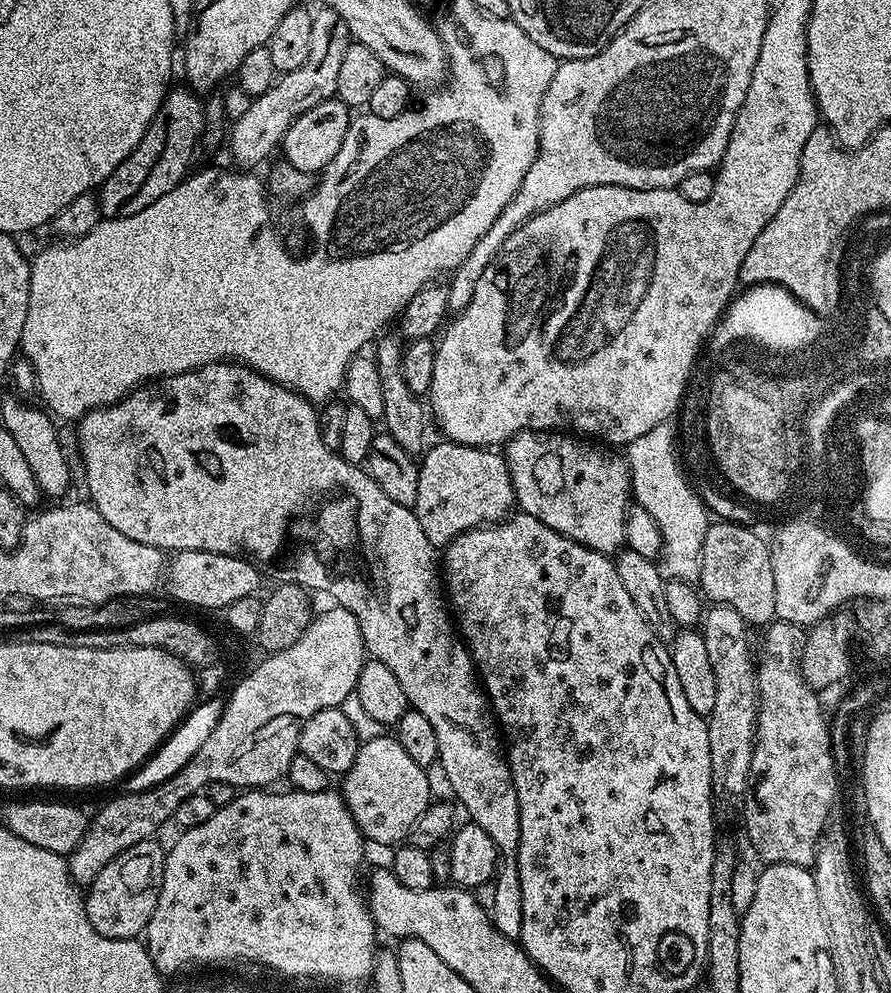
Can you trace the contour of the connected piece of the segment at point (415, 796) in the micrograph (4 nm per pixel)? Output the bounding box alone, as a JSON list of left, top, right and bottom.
[342,734,428,845]

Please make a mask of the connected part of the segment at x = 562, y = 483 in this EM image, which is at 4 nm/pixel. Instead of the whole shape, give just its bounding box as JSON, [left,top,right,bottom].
[502,430,632,554]

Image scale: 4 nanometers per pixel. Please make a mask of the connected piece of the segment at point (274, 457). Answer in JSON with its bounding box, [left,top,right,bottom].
[78,362,522,941]

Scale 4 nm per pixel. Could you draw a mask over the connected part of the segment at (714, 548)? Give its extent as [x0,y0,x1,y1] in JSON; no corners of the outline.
[699,521,775,626]

